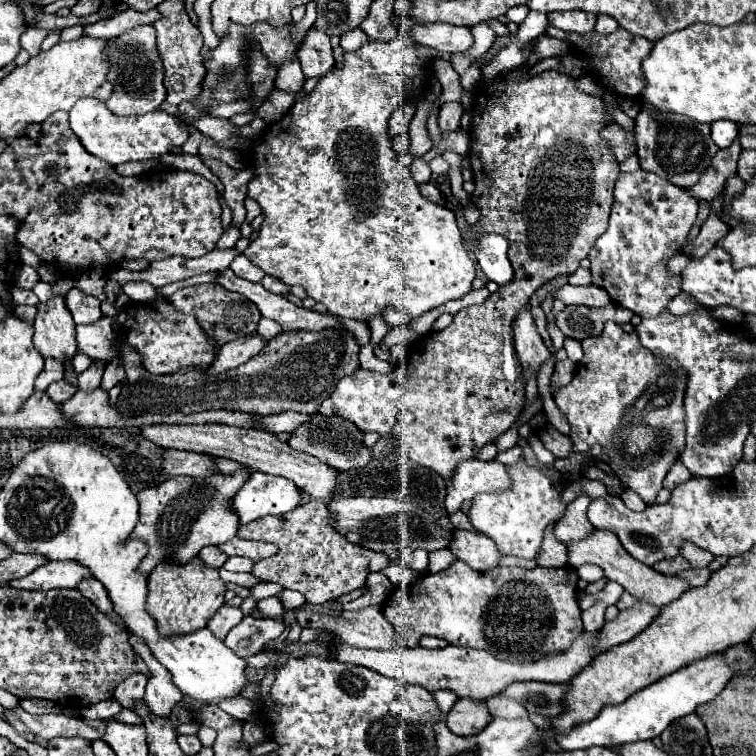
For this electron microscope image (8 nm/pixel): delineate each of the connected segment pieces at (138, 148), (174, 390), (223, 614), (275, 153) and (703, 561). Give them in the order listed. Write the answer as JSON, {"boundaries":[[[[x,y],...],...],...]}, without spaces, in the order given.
{"boundaries":[[[[84,98],[76,102],[70,110],[70,128],[82,142],[82,146],[96,158],[104,160],[110,166],[138,160],[158,160],[164,154],[170,154],[174,148],[182,146],[188,140],[188,128],[178,122],[176,116],[164,110],[152,110],[142,116],[114,116],[104,102],[96,98]]],[[[326,328],[320,332],[280,332],[246,364],[226,370],[214,378],[208,378],[206,370],[180,370],[168,376],[146,374],[146,370],[140,370],[136,354],[124,354],[124,342],[116,346],[116,352],[122,358],[128,376],[128,384],[122,388],[118,398],[118,408],[122,412],[140,414],[192,414],[202,410],[218,410],[220,406],[232,406],[232,410],[252,414],[280,414],[286,410],[316,414],[320,402],[336,388],[336,382],[360,368],[356,336],[348,330],[336,328]]],[[[224,604],[224,606],[208,620],[208,628],[216,634],[216,638],[224,640],[230,629],[239,624],[243,617],[244,615],[240,608],[234,608],[234,606],[230,606],[230,604]]],[[[408,24],[404,28],[400,28],[398,36],[390,42],[368,40],[362,48],[358,48],[354,52],[344,52],[342,66],[334,68],[330,74],[320,78],[320,82],[310,92],[310,96],[306,96],[302,102],[294,104],[290,108],[290,112],[280,122],[270,124],[264,132],[264,142],[260,136],[258,140],[252,142],[252,150],[250,150],[250,160],[256,162],[256,178],[248,184],[248,196],[258,200],[262,214],[266,218],[262,222],[258,238],[244,250],[244,256],[252,264],[260,266],[268,276],[274,276],[290,286],[302,286],[310,298],[314,298],[316,302],[322,302],[328,308],[328,312],[338,314],[342,318],[368,320],[376,314],[382,314],[386,306],[396,306],[396,308],[404,310],[408,320],[414,320],[414,318],[422,316],[424,312],[446,304],[448,300],[456,300],[456,298],[466,296],[472,290],[474,262],[468,256],[466,248],[462,246],[462,238],[460,238],[460,230],[456,226],[454,212],[426,200],[418,192],[418,184],[412,180],[409,167],[396,160],[396,152],[392,150],[390,136],[388,136],[388,118],[400,104],[404,104],[404,84],[406,93],[412,93],[418,89],[424,90],[428,85],[428,74],[432,74],[432,60],[422,56],[416,50],[418,42],[412,38],[408,28],[410,28]]],[[[686,542],[686,544],[682,546],[680,554],[690,562],[692,568],[704,568],[704,566],[708,566],[708,564],[714,560],[714,556],[712,556],[710,552],[700,550],[698,546],[692,546],[690,542]]]]}

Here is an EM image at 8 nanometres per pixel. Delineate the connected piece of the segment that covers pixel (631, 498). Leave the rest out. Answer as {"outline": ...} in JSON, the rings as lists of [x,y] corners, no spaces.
{"outline":[[[628,488],[622,492],[620,498],[622,498],[622,502],[624,502],[630,510],[634,510],[634,512],[646,510],[646,502],[644,502],[636,492],[632,492],[632,490],[628,490]]]}

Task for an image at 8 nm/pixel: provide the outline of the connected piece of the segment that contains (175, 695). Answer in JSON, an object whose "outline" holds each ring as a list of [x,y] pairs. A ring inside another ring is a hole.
{"outline":[[[130,634],[130,644],[132,644],[134,652],[148,664],[150,674],[152,674],[150,680],[148,680],[148,686],[146,686],[146,696],[144,696],[144,702],[148,704],[148,710],[156,716],[168,718],[170,712],[180,704],[182,692],[174,686],[168,670],[164,670],[164,666],[160,666],[152,658],[148,646],[144,646],[144,642],[140,642],[140,638]]]}

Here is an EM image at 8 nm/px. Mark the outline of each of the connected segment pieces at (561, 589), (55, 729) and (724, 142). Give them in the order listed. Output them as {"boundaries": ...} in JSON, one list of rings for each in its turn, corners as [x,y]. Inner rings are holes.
{"boundaries":[[[[454,560],[446,570],[438,572],[438,574],[424,574],[418,582],[410,584],[410,586],[396,586],[396,634],[398,634],[398,642],[402,646],[418,646],[422,636],[436,636],[436,638],[444,638],[448,644],[454,646],[466,646],[466,648],[476,648],[476,650],[486,650],[492,656],[504,660],[504,662],[516,662],[516,664],[530,664],[536,662],[552,652],[564,652],[570,648],[570,644],[582,634],[582,620],[580,620],[580,608],[578,608],[578,600],[576,600],[576,584],[578,584],[578,574],[576,568],[572,566],[562,566],[562,568],[534,568],[534,570],[526,570],[526,568],[492,568],[492,570],[474,570],[470,568],[466,562]]],[[[16,708],[14,714],[40,738],[44,740],[52,740],[56,736],[68,736],[68,738],[74,738],[74,736],[80,736],[80,738],[86,738],[90,742],[98,740],[100,734],[88,726],[84,720],[80,718],[70,718],[70,716],[64,716],[64,714],[44,714],[44,716],[34,716],[34,714],[28,714],[24,712],[22,708]]],[[[728,120],[712,122],[712,140],[718,148],[728,148],[736,138],[738,138],[736,122],[728,122]]]]}

